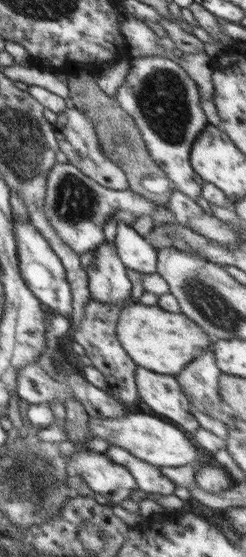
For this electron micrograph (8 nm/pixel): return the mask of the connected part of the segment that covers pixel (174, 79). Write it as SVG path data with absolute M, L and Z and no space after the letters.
M144 56L131 58L129 64L129 72L117 89L115 99L136 122L151 158L172 180L175 189L195 200L201 196L204 181L190 165L190 152L199 134L208 125L196 82L177 59Z

